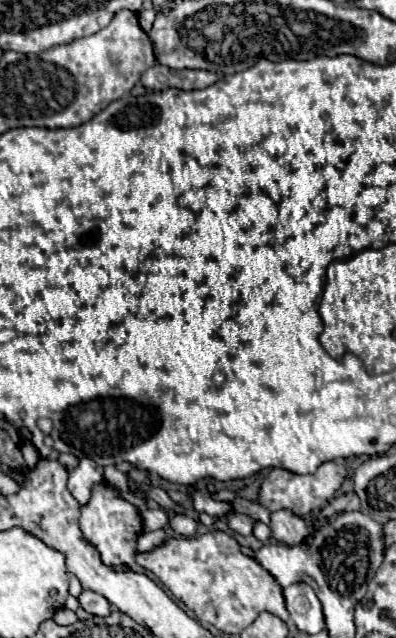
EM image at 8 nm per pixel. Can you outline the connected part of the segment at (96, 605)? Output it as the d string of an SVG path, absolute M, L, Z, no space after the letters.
M82 590L82 594L78 596L78 602L88 614L94 614L94 616L108 616L110 614L110 602L92 590Z

